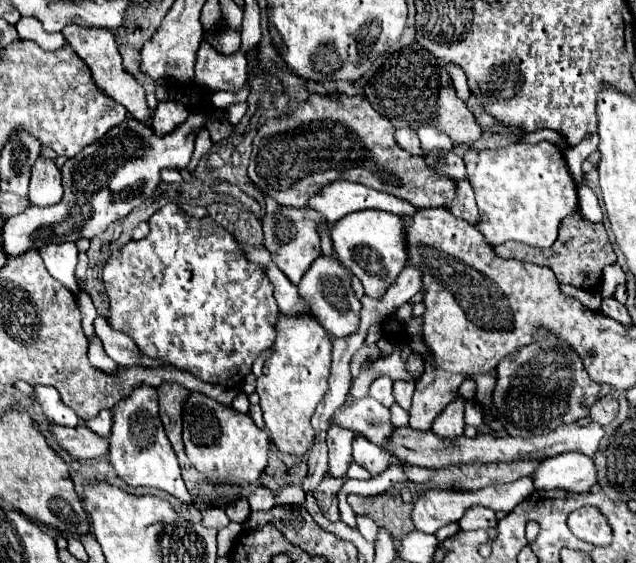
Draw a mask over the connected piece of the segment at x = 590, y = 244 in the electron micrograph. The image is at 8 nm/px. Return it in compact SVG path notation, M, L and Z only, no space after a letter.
M579 212L571 214L569 218L565 218L565 222L561 222L561 234L549 250L537 250L533 246L521 244L521 242L505 242L501 246L495 246L495 252L501 258L515 258L515 260L547 266L554 272L558 282L571 284L577 288L583 288L583 290L595 290L595 286L591 286L591 284L601 284L603 268L607 264L615 262L615 252L609 242L605 226L587 222Z

